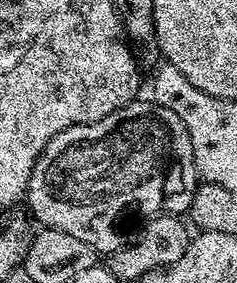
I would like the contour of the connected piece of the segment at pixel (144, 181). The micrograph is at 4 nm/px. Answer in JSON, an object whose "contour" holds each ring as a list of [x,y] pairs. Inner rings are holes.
{"contour":[[[135,100],[129,106],[120,108],[116,112],[112,112],[108,116],[104,116],[96,122],[89,122],[86,126],[73,126],[64,132],[60,132],[54,139],[46,145],[44,152],[38,157],[38,163],[34,165],[34,171],[30,177],[30,183],[26,189],[25,205],[30,205],[30,210],[36,217],[42,221],[43,227],[52,230],[63,230],[68,232],[68,236],[76,236],[76,240],[84,240],[84,244],[88,244],[91,250],[99,255],[109,256],[117,253],[127,245],[126,229],[133,224],[134,218],[142,218],[141,220],[149,220],[157,218],[163,213],[162,205],[166,202],[166,193],[170,190],[170,210],[169,213],[174,216],[182,216],[189,211],[191,204],[194,202],[194,193],[198,191],[200,179],[198,169],[196,168],[196,160],[192,152],[192,140],[188,140],[188,128],[184,128],[184,120],[180,120],[180,116],[176,116],[176,112],[172,112],[163,106],[155,106],[149,101]]]}

